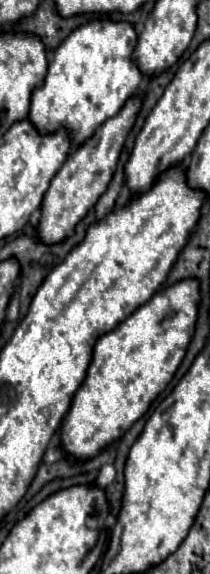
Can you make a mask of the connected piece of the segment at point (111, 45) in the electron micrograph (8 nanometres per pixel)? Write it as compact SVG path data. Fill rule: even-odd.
M90 20L72 30L62 44L52 52L44 84L32 92L30 120L40 132L66 128L72 134L72 144L80 146L94 130L112 118L124 102L138 90L142 72L134 62L138 32L130 22Z

